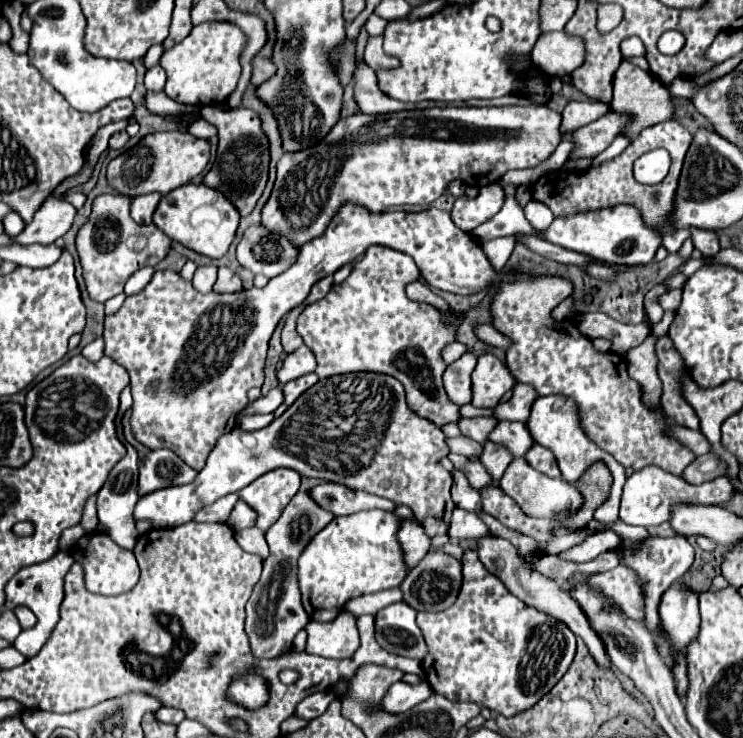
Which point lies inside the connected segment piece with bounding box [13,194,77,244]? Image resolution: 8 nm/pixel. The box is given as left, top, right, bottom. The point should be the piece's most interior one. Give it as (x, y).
(54, 218)

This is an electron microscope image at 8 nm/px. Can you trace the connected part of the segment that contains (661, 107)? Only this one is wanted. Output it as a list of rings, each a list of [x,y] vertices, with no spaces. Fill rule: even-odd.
[[[623,60],[619,70],[615,72],[615,84],[613,84],[613,100],[611,100],[611,109],[617,113],[627,113],[633,116],[633,120],[627,128],[625,134],[631,138],[637,138],[639,132],[647,126],[671,120],[673,116],[673,104],[671,104],[671,96],[665,90],[665,86],[651,74],[643,72],[639,66],[635,66],[633,62]]]

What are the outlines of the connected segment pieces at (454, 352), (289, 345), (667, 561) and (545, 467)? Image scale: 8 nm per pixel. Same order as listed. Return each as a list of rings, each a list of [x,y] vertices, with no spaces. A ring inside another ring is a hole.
[[[451,342],[451,344],[447,344],[441,352],[443,352],[441,356],[443,356],[445,364],[451,364],[451,362],[455,362],[455,360],[465,352],[465,346],[459,344],[459,342]]]
[[[304,304],[297,306],[295,310],[291,310],[291,312],[289,312],[289,316],[287,316],[287,320],[285,320],[285,326],[283,326],[281,333],[281,343],[287,354],[289,354],[289,352],[293,352],[293,350],[297,350],[297,348],[303,344],[303,338],[295,332],[295,320],[297,320],[299,312],[304,310],[304,308]]]
[[[671,536],[671,538],[649,538],[647,542],[639,544],[639,552],[633,556],[629,554],[629,550],[623,550],[625,558],[623,564],[629,566],[631,570],[635,570],[641,578],[641,582],[645,582],[645,604],[647,604],[647,614],[645,614],[645,626],[649,630],[659,630],[657,626],[657,602],[661,600],[661,594],[677,580],[681,578],[693,564],[693,556],[695,550],[689,544],[689,540],[685,536]]]
[[[533,444],[529,448],[529,452],[525,454],[525,460],[529,462],[531,468],[547,474],[549,478],[561,478],[561,472],[557,470],[557,462],[553,460],[553,454],[549,450],[545,450],[543,446]]]

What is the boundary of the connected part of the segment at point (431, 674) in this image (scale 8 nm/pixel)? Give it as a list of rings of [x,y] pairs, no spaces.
[[[475,550],[465,552],[463,560],[463,590],[457,596],[457,602],[443,612],[431,613],[420,611],[417,614],[417,626],[423,632],[427,642],[427,654],[421,662],[427,682],[431,684],[433,692],[453,700],[453,702],[475,702],[491,712],[503,716],[515,716],[531,706],[535,706],[569,670],[573,656],[575,656],[575,642],[571,642],[571,634],[563,636],[561,628],[567,628],[563,622],[533,610],[517,596],[513,596],[505,584],[491,574],[481,560],[477,558]]]

